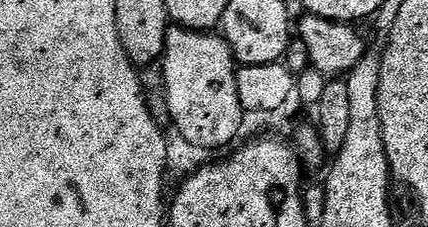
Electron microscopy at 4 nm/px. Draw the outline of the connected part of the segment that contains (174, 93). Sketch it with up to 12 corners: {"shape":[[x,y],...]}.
{"shape":[[170,27],[169,118],[197,148],[227,147],[247,113],[224,36]]}

